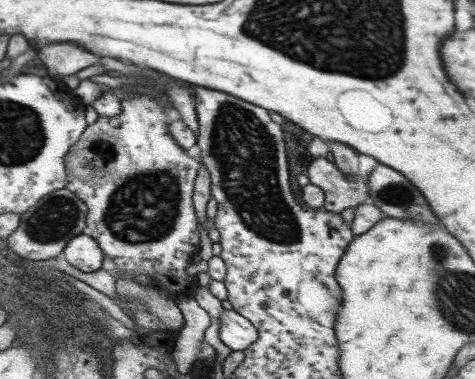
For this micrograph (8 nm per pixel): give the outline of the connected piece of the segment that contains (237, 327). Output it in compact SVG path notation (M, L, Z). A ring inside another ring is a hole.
M224 310L220 316L219 337L231 351L244 351L258 339L258 330L245 315L237 310Z

